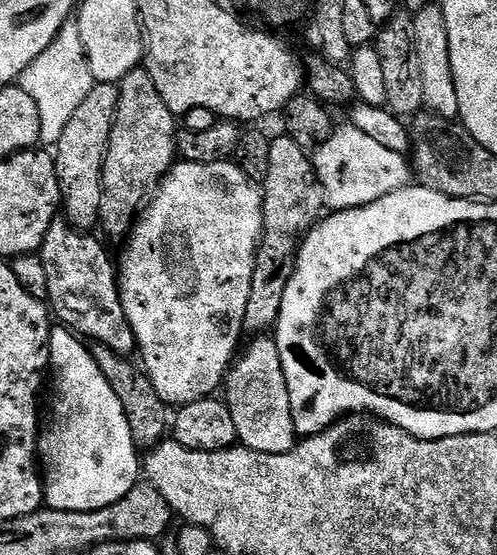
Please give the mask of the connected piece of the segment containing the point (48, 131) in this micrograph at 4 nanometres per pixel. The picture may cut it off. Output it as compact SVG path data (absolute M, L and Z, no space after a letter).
M75 19L66 21L53 43L49 43L49 47L45 47L45 51L41 51L41 55L37 55L29 67L25 67L17 82L32 97L33 103L37 103L37 111L41 115L39 140L44 146L54 147L59 142L70 117L77 112L77 107L81 107L85 95L89 95L96 83L78 23Z

